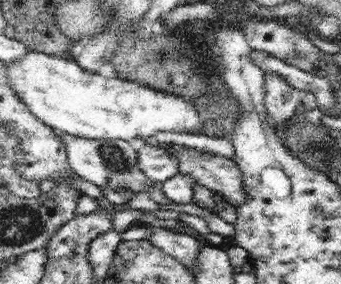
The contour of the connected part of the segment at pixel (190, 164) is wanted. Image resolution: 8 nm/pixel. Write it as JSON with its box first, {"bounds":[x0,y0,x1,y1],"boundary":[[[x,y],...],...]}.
{"bounds":[134,137,241,206],"boundary":[[[153,137],[144,140],[138,138],[134,144],[164,149],[176,163],[178,173],[189,176],[191,180],[198,181],[198,184],[210,190],[226,193],[226,197],[230,197],[230,204],[234,206],[241,201],[241,174],[232,159],[224,158],[220,154],[201,152],[190,146],[180,146],[174,142],[160,144]]]}

